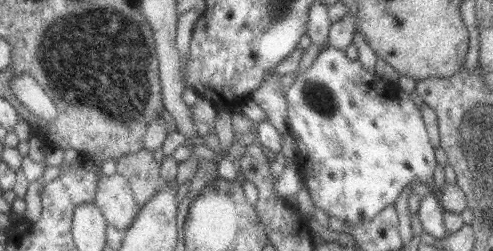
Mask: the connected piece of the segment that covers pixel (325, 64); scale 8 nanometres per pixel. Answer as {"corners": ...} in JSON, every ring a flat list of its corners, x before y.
{"corners":[[327,46,320,51,311,67,297,73,295,82,284,90,288,105,287,127,299,147,297,152,301,155,299,161,307,163,301,166,301,169,303,176,307,178,306,189,315,208,323,211,328,217,341,219,346,224,363,224,363,222,371,221,389,205,395,205,397,198,400,197,403,189,409,184,423,183,425,186,431,186,434,178,433,171,435,171,437,165,435,159,436,149,433,149,429,141,419,106,413,102,409,94,406,94,395,83,386,84,383,80,378,79,374,72,365,71,359,60,351,60,345,51,331,46]]}

